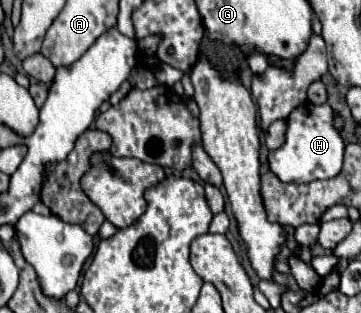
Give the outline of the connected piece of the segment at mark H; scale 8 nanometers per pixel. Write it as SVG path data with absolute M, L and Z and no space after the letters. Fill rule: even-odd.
M306 104L296 108L292 116L288 116L286 142L282 148L272 150L268 154L268 162L270 170L282 182L312 182L338 176L342 170L342 156L344 156L344 144L334 126L332 108L328 104L322 106Z

